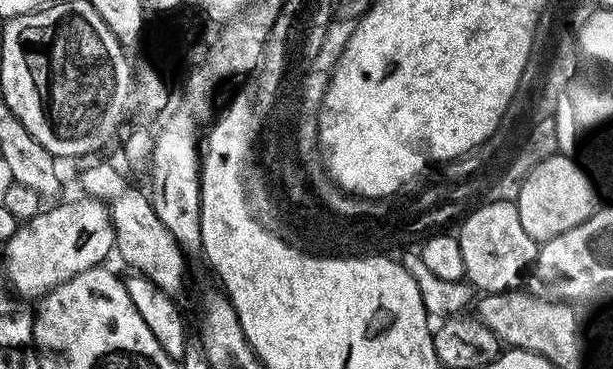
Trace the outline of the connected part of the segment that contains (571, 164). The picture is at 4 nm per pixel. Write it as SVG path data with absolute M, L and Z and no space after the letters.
M556 155L537 163L537 167L533 167L525 179L515 201L515 209L519 212L521 227L525 227L525 235L542 243L585 223L585 219L592 217L597 208L594 184L596 182L592 174L574 156Z

